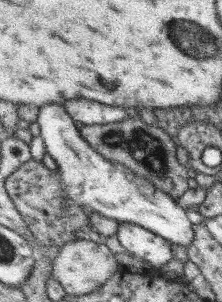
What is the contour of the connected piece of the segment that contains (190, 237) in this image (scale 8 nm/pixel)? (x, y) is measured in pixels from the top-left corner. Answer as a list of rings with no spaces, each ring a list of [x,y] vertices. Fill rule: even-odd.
[[[49,103],[40,108],[38,117],[38,125],[40,126],[40,137],[44,140],[46,153],[56,162],[58,173],[60,175],[60,183],[65,188],[65,193],[69,199],[73,199],[75,203],[85,208],[88,213],[99,213],[105,215],[109,219],[114,219],[120,224],[135,223],[153,231],[157,235],[168,239],[173,244],[185,245],[187,247],[195,242],[196,227],[194,223],[189,221],[185,208],[177,203],[176,199],[167,192],[161,191],[152,181],[136,175],[129,166],[109,160],[101,155],[96,148],[89,144],[80,132],[80,125],[73,116],[69,115],[66,107],[59,103]]]

